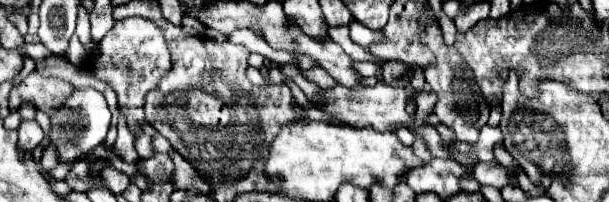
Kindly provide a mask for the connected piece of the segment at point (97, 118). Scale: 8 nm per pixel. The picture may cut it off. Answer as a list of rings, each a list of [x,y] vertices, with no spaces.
[[[77,89],[67,101],[65,107],[71,113],[55,113],[51,117],[51,125],[53,131],[49,133],[49,141],[55,143],[61,163],[71,163],[75,161],[79,155],[83,155],[85,151],[93,149],[95,145],[101,145],[105,141],[105,135],[109,131],[109,123],[111,123],[111,113],[107,109],[105,97],[95,91],[95,89]]]

